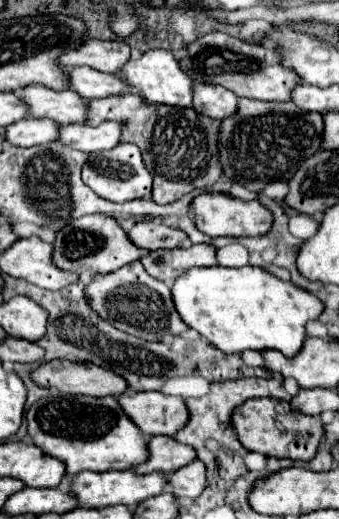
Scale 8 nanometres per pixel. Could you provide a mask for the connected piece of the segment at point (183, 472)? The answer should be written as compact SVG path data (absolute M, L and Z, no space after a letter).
M192 460L184 468L166 476L176 498L198 498L206 486L206 468L200 460Z

